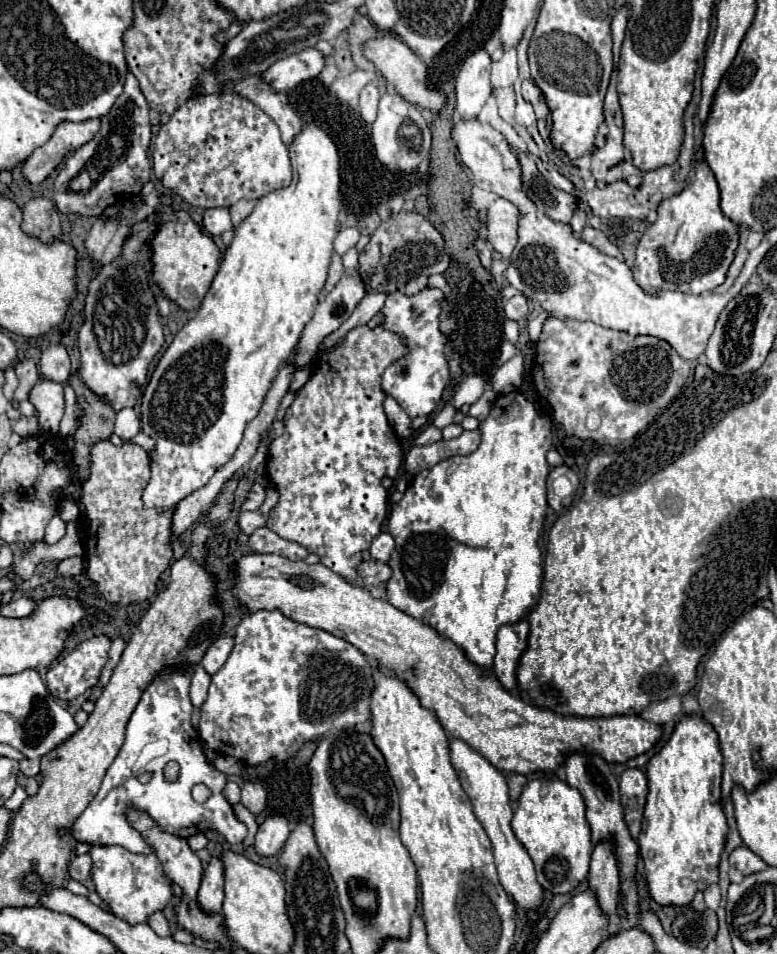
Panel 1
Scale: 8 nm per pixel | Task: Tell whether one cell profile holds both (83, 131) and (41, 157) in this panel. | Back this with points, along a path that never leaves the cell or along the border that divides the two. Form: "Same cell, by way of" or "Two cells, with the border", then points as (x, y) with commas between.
Same cell, by way of (67, 141)

